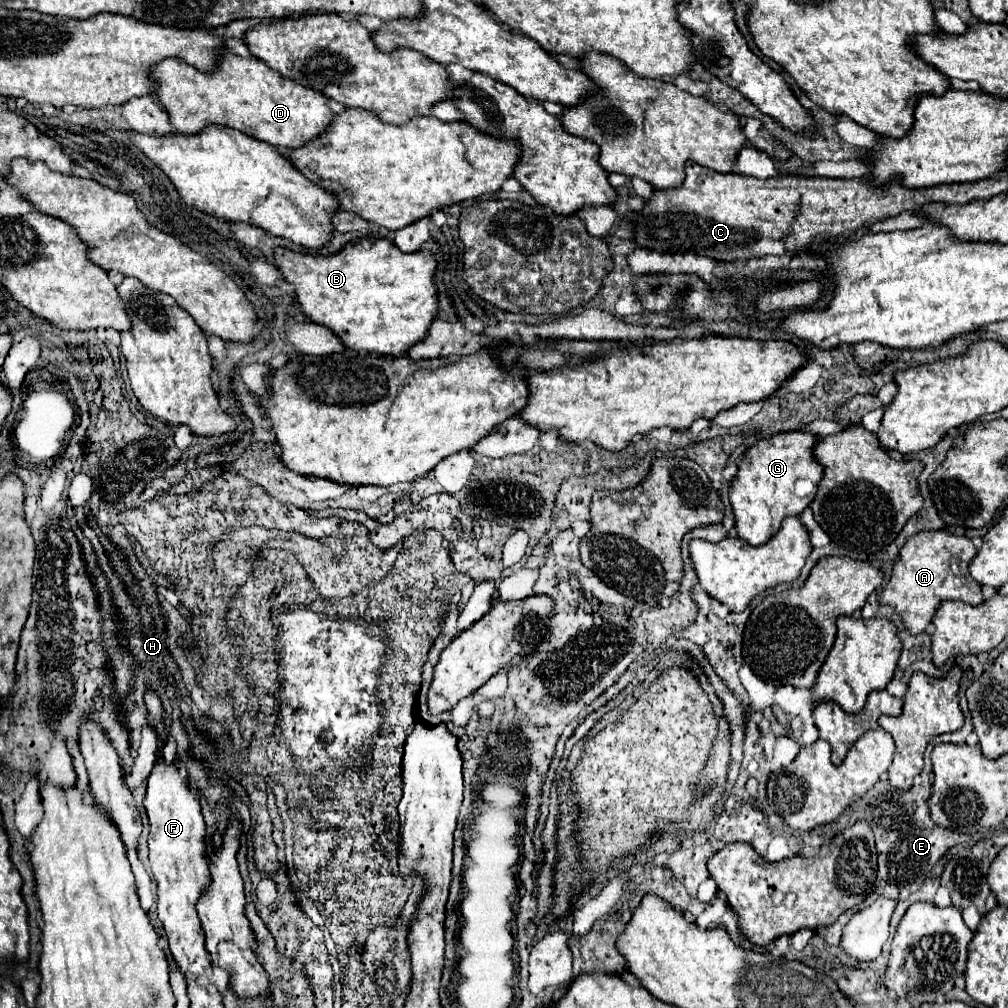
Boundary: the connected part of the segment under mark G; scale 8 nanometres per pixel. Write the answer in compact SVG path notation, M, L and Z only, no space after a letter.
M782 432L762 438L746 452L736 478L730 482L734 526L744 542L752 546L768 542L786 516L798 516L814 500L822 478L822 466L812 454L816 440L816 436L804 432Z

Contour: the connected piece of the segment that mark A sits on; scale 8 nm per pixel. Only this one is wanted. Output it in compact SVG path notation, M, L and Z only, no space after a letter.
M946 530L918 532L906 540L894 562L890 582L878 594L878 602L892 606L900 616L902 624L910 634L924 632L942 600L960 600L972 606L984 602L980 594L980 584L970 578L968 564L976 556L976 548L970 538L954 536Z

